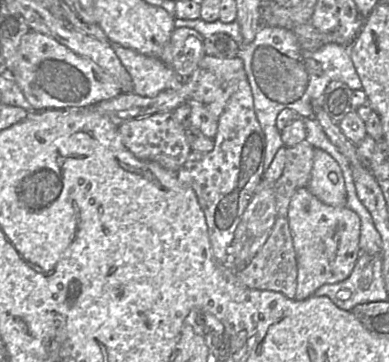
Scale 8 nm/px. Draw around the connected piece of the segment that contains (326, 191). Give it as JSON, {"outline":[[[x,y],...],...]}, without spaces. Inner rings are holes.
{"outline":[[[314,148],[313,166],[306,185],[310,193],[324,204],[346,206],[346,187],[339,164],[327,152]]]}

